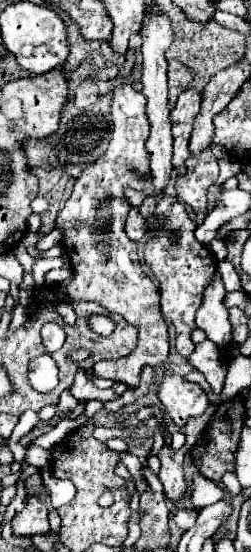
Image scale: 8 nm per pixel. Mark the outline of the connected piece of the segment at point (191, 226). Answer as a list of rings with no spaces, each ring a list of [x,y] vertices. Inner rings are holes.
[[[164,196],[156,204],[154,216],[158,220],[164,220],[164,228],[156,230],[156,234],[146,242],[144,260],[150,266],[152,274],[158,278],[160,296],[162,296],[160,308],[162,308],[162,314],[172,322],[172,326],[176,330],[176,350],[178,350],[178,354],[188,358],[196,348],[192,338],[190,338],[192,330],[196,330],[194,316],[196,316],[196,310],[202,302],[202,292],[204,292],[206,284],[210,282],[212,274],[216,272],[218,262],[216,262],[214,254],[204,244],[200,244],[196,240],[196,236],[194,236],[196,224],[188,218],[188,212],[186,212],[182,202],[178,202],[176,198]],[[170,234],[178,234],[176,244],[170,242]]]

